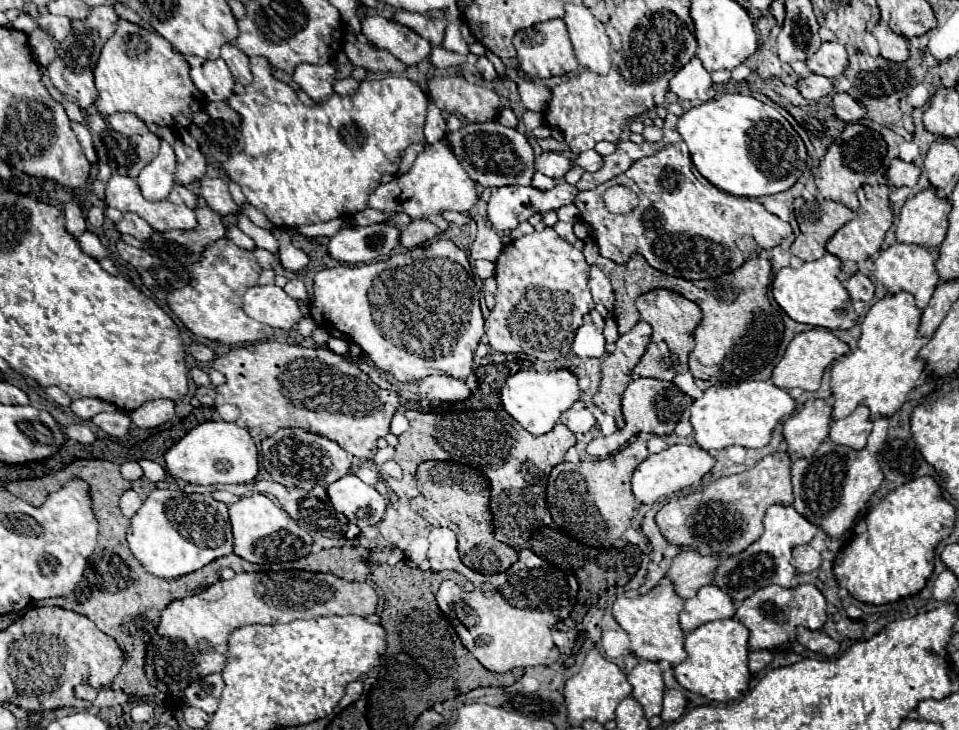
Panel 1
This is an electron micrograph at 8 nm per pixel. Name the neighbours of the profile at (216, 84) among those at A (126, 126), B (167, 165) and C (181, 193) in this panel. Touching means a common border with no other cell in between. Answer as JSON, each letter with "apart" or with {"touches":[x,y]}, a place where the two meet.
{"A":"apart","B":"apart","C":"apart"}

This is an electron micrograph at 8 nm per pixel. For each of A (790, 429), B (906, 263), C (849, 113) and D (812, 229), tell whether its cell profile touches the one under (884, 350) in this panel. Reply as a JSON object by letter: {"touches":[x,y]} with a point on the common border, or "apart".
{"A":{"touches":[831,410]},"B":{"touches":[911,294]},"C":"apart","D":"apart"}

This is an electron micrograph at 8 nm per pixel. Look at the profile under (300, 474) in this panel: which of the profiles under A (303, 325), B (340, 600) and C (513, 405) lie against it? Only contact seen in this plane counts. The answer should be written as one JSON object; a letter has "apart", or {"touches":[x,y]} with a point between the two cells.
{"A":"apart","B":"apart","C":"apart"}

